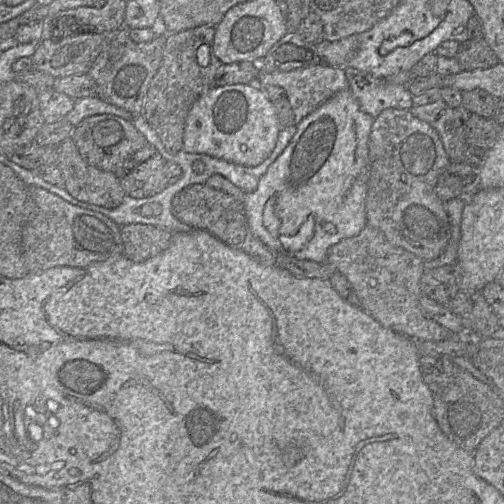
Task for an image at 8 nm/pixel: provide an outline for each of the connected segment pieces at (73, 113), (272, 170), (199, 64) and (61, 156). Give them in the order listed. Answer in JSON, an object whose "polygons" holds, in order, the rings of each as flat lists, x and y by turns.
{"polygons":[[[97,96,74,100,74,107,65,118,73,127,76,127,83,119,101,114,114,115,126,121,132,121,134,125,132,114,122,108,104,102]],[[344,89,297,124,296,134,260,178,255,191,245,193,220,174,213,174,205,184,224,191,243,203,251,233,267,247,299,260,325,263,331,246,357,236,367,225,369,136,374,120,360,109,350,89]],[[201,25,167,35,161,64,152,78,143,109,143,116,156,132,165,149,176,154,183,148,183,134,192,105,208,89,222,66,213,51,216,25]],[[71,137,61,142,57,149,57,167,62,173,64,188,71,196,109,209,122,203,125,191,114,172,89,165]]]}

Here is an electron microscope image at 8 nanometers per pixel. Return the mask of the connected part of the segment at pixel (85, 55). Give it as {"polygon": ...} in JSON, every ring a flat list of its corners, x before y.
{"polygon":[[76,22,70,29,78,29,61,40,41,40,31,57,33,67,53,78,87,74,98,53,101,35,82,31]]}

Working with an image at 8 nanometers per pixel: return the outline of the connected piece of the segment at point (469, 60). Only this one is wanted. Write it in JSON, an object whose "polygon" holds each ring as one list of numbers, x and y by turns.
{"polygon":[[483,37,468,39,459,44,456,59,462,70,487,69,496,65,499,60]]}

